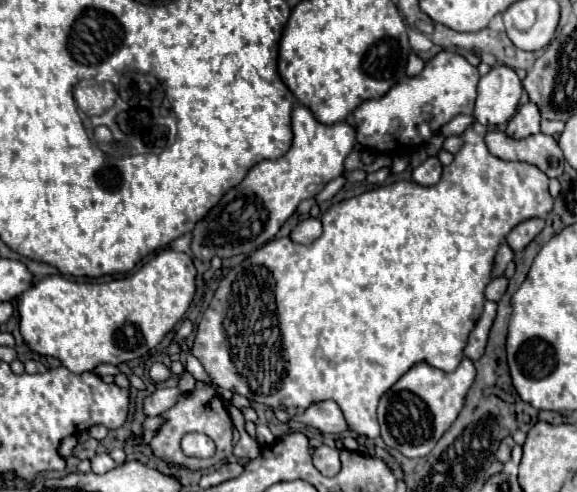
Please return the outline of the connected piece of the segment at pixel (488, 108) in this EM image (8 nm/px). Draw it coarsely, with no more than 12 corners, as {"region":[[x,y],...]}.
{"region":[[509,66],[479,80],[473,118],[501,126],[517,112],[521,80]]}

